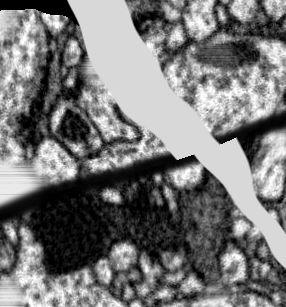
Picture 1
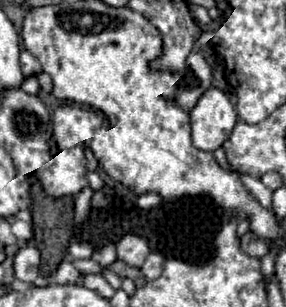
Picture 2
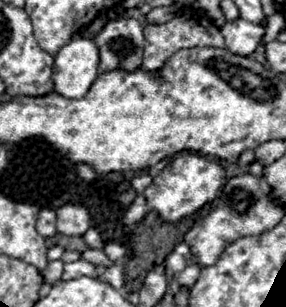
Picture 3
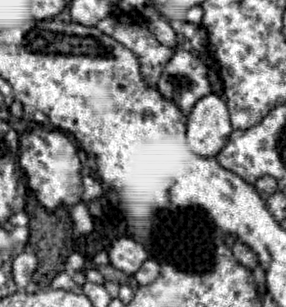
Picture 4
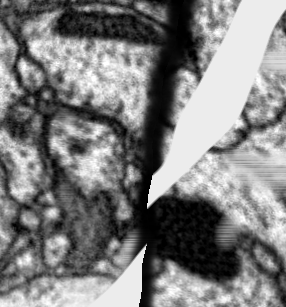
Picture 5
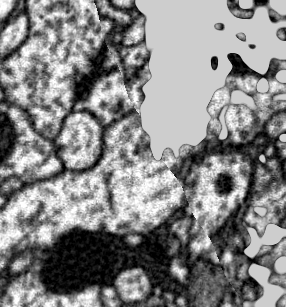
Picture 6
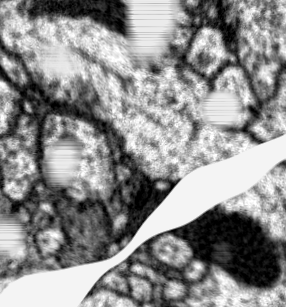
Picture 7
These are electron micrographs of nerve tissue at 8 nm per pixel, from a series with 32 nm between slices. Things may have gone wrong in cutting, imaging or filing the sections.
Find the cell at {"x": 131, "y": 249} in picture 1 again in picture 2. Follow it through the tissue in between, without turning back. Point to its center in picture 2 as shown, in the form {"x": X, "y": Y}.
{"x": 132, "y": 250}

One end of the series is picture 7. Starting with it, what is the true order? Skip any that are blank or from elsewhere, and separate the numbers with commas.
7, 6, 5, 4, 3, 2, 1

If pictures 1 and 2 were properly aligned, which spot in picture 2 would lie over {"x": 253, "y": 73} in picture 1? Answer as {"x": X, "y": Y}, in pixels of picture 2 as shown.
{"x": 67, "y": 42}

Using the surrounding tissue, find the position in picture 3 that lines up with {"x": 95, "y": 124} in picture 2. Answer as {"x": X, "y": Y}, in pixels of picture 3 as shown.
{"x": 184, "y": 164}

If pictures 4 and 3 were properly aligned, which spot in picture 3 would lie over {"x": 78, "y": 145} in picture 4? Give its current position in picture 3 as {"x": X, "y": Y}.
{"x": 173, "y": 154}

